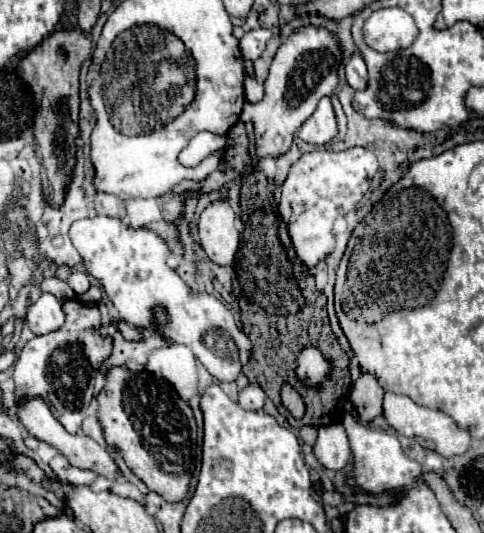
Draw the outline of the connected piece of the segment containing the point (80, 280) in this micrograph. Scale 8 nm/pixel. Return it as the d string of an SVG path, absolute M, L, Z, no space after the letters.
M74 271L74 273L70 275L70 279L68 279L68 285L74 289L76 295L82 295L82 293L86 293L86 291L90 289L88 275L82 273L82 271Z

